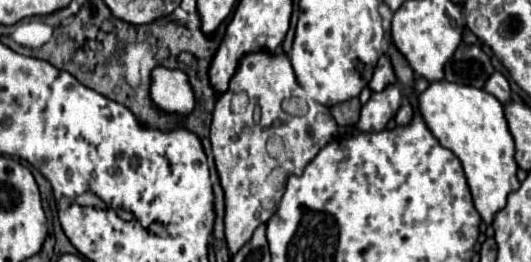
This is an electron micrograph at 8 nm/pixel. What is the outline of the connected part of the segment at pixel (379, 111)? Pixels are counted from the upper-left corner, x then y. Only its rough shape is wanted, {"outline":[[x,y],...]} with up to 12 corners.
{"outline":[[398,84],[374,92],[356,128],[384,130],[402,104]]}

